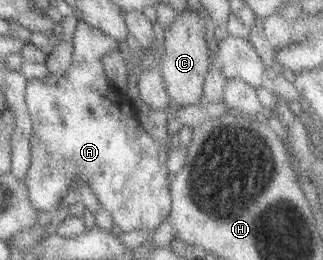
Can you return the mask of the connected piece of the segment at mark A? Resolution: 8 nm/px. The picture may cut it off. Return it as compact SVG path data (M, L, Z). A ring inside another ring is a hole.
M78 21L74 28L74 34L72 37L72 51L70 55L70 63L67 70L62 73L51 74L45 73L41 78L35 80L28 80L24 88L24 105L29 112L29 118L31 118L31 124L33 124L33 130L31 130L31 138L29 138L29 158L28 170L26 171L24 184L27 198L31 203L31 206L37 210L46 214L53 214L56 207L62 203L62 199L67 195L69 186L73 186L73 182L84 182L89 187L89 191L93 193L95 199L97 199L99 206L109 214L109 218L112 220L112 224L115 231L122 231L128 233L131 231L153 231L164 222L170 211L170 200L168 194L168 179L170 177L169 172L165 167L166 154L169 149L165 145L160 145L154 139L151 139L145 131L143 131L138 121L134 121L129 117L126 117L119 109L117 95L118 90L112 88L107 84L105 75L103 74L102 58L103 55L109 54L118 50L119 44L113 38L109 38L102 34L99 30L95 30L90 26L87 26L83 21Z

